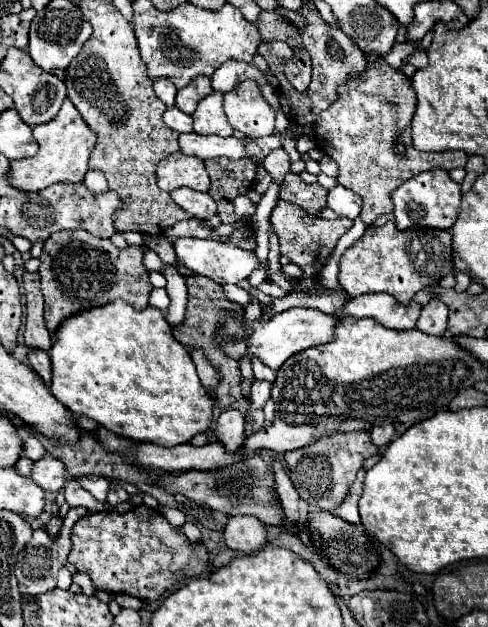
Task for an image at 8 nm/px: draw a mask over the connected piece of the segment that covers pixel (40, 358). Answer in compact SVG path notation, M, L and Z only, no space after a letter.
M30 350L30 352L28 352L28 360L30 360L32 370L36 370L36 374L40 374L46 384L50 384L52 366L50 366L50 356L48 356L48 352L44 352L44 350Z

